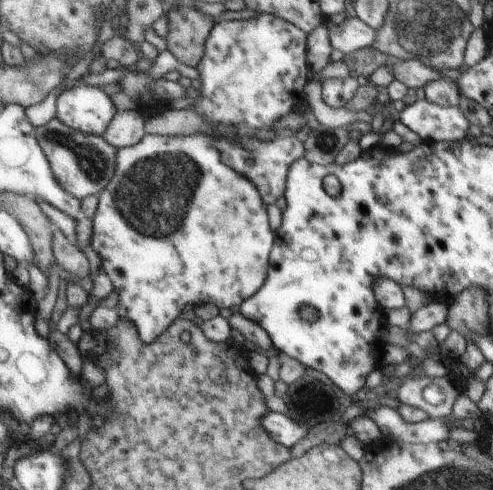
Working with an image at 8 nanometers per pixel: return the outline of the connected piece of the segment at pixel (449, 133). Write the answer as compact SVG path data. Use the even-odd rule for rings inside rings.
M428 99L417 100L413 105L404 107L399 114L400 121L412 132L416 132L426 143L451 143L466 138L468 126L471 125L465 117L462 107L441 107L432 104Z

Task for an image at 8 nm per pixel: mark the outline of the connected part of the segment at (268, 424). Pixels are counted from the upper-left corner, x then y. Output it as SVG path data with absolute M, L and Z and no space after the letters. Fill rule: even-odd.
M268 411L261 420L262 428L277 443L283 444L285 447L292 447L298 440L307 434L307 428L299 426L284 413Z

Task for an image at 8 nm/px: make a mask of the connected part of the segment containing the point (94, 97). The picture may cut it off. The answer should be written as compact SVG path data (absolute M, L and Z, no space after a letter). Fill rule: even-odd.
M92 85L67 89L56 101L56 118L84 135L104 136L117 112L110 96Z

